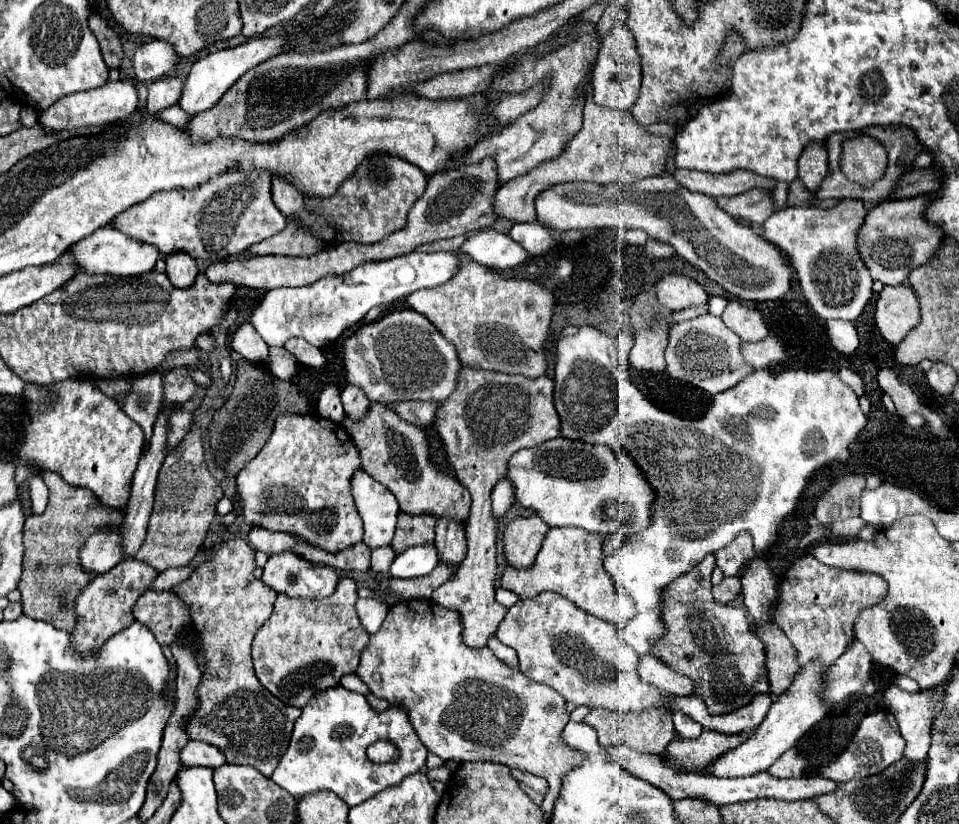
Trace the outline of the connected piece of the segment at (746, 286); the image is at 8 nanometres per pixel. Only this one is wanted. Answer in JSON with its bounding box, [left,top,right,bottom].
[534,176,792,300]

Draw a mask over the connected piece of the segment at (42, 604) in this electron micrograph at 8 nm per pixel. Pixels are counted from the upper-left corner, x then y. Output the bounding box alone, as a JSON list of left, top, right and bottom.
[18,472,118,632]

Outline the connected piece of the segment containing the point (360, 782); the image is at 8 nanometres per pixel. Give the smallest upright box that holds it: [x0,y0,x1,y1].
[272,686,428,808]

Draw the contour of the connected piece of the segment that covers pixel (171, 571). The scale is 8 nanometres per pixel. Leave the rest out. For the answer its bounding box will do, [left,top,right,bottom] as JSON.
[148,564,194,592]

